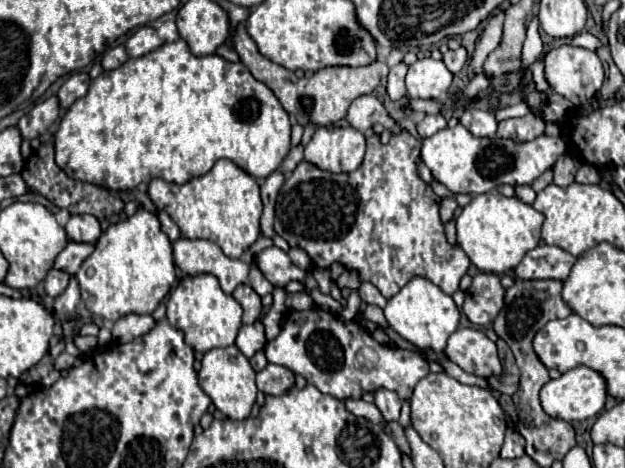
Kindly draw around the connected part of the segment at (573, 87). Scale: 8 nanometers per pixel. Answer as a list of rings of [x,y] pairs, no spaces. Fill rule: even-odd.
[[[560,46],[546,54],[546,78],[554,92],[574,104],[584,104],[596,94],[596,90],[600,90],[604,68],[594,52]]]

